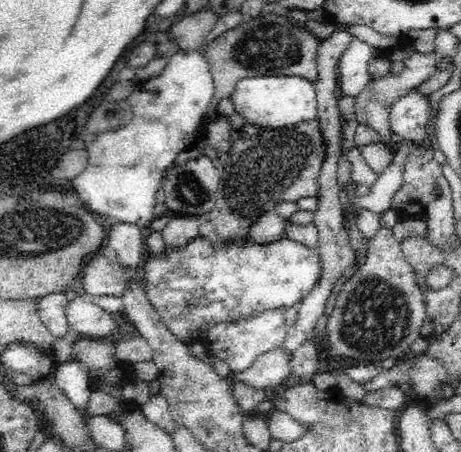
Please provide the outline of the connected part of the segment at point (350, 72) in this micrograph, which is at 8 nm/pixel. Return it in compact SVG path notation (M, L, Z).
M354 39L346 53L340 57L338 73L340 73L340 97L358 97L360 91L372 81L368 75L368 63L376 57L376 49L360 39Z

